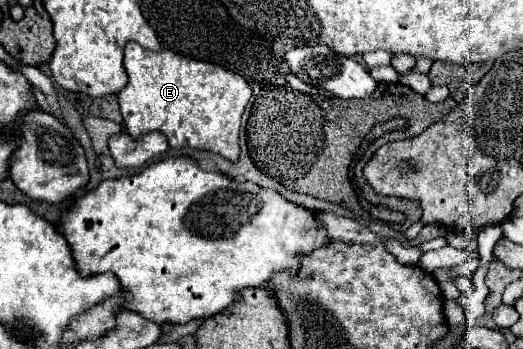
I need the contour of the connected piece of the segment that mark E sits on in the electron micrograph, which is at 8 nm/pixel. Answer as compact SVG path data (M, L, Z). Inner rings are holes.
M134 41L126 43L124 69L128 73L128 85L118 93L118 103L120 103L120 113L124 117L126 131L134 139L138 139L150 131L160 131L168 137L168 145L174 149L180 149L180 147L208 149L212 153L222 155L228 161L238 161L240 117L244 113L246 103L252 97L252 89L242 75L232 73L216 63L196 61L196 59L176 55L174 51L168 51L168 49L146 51Z

